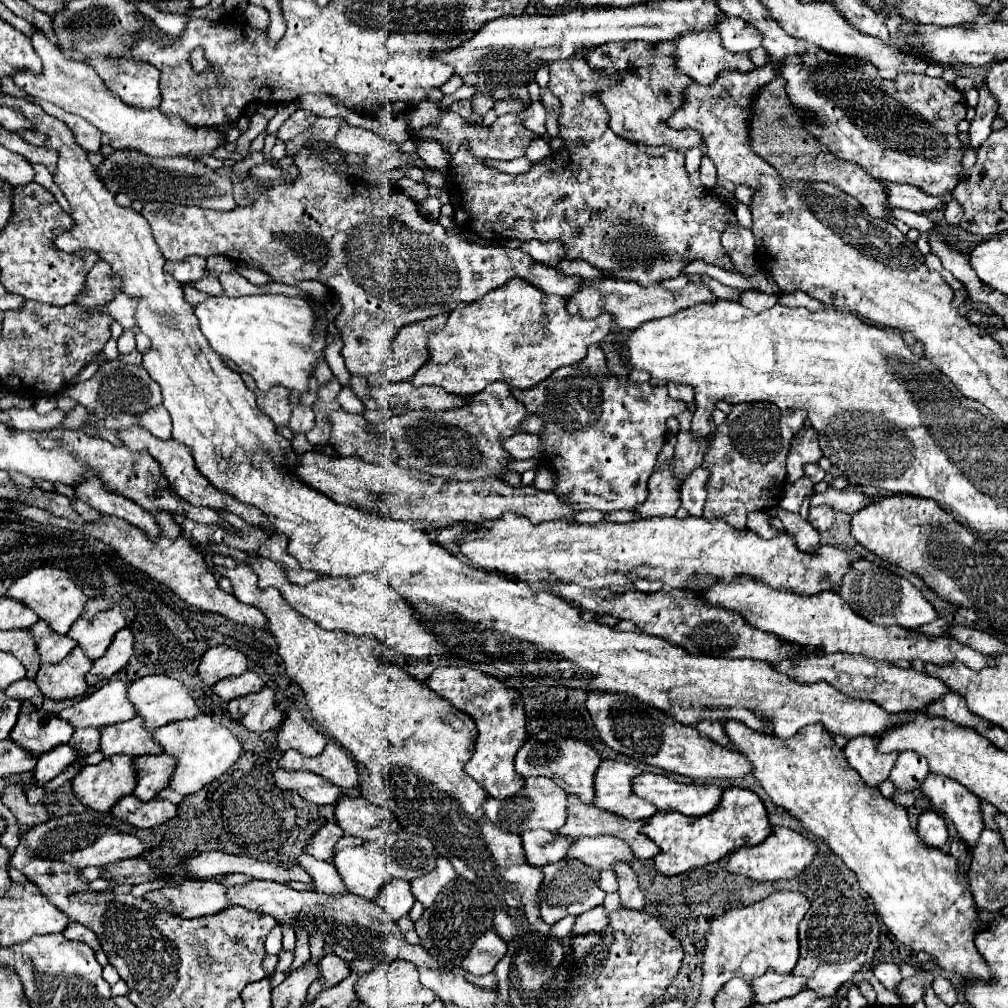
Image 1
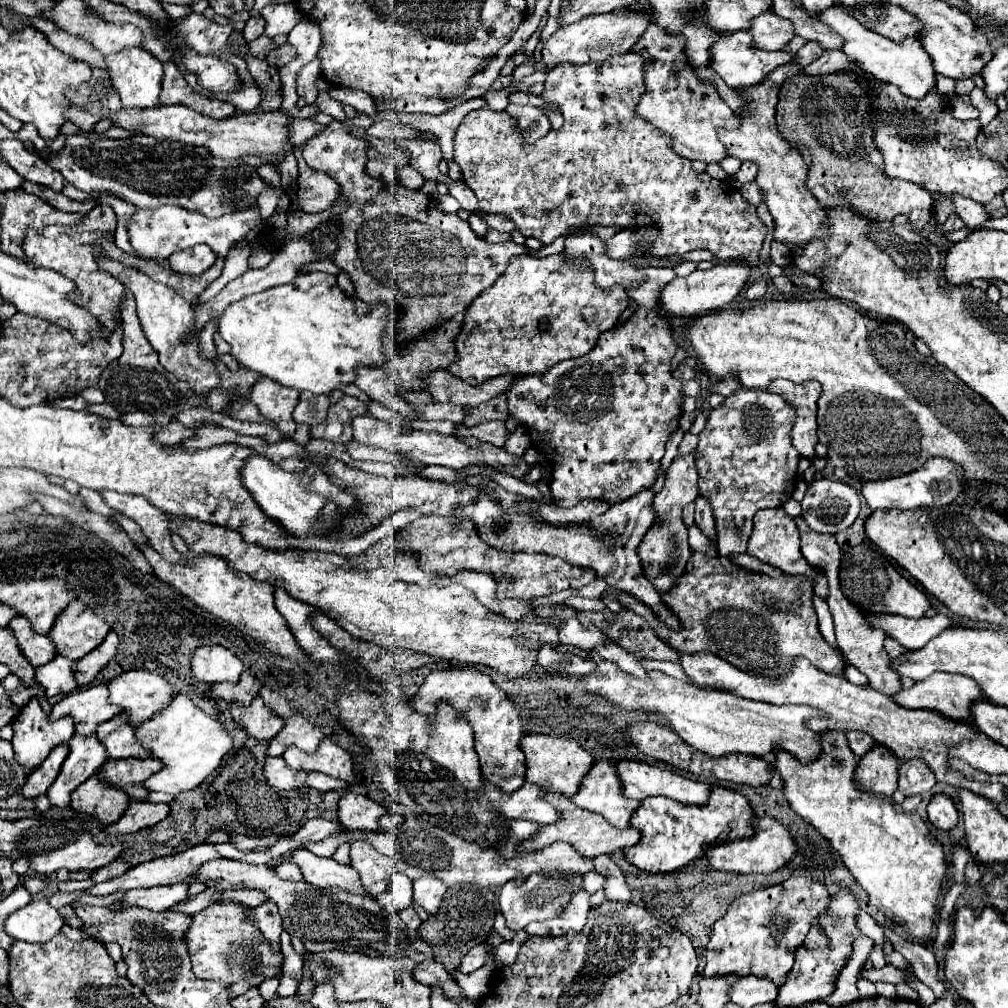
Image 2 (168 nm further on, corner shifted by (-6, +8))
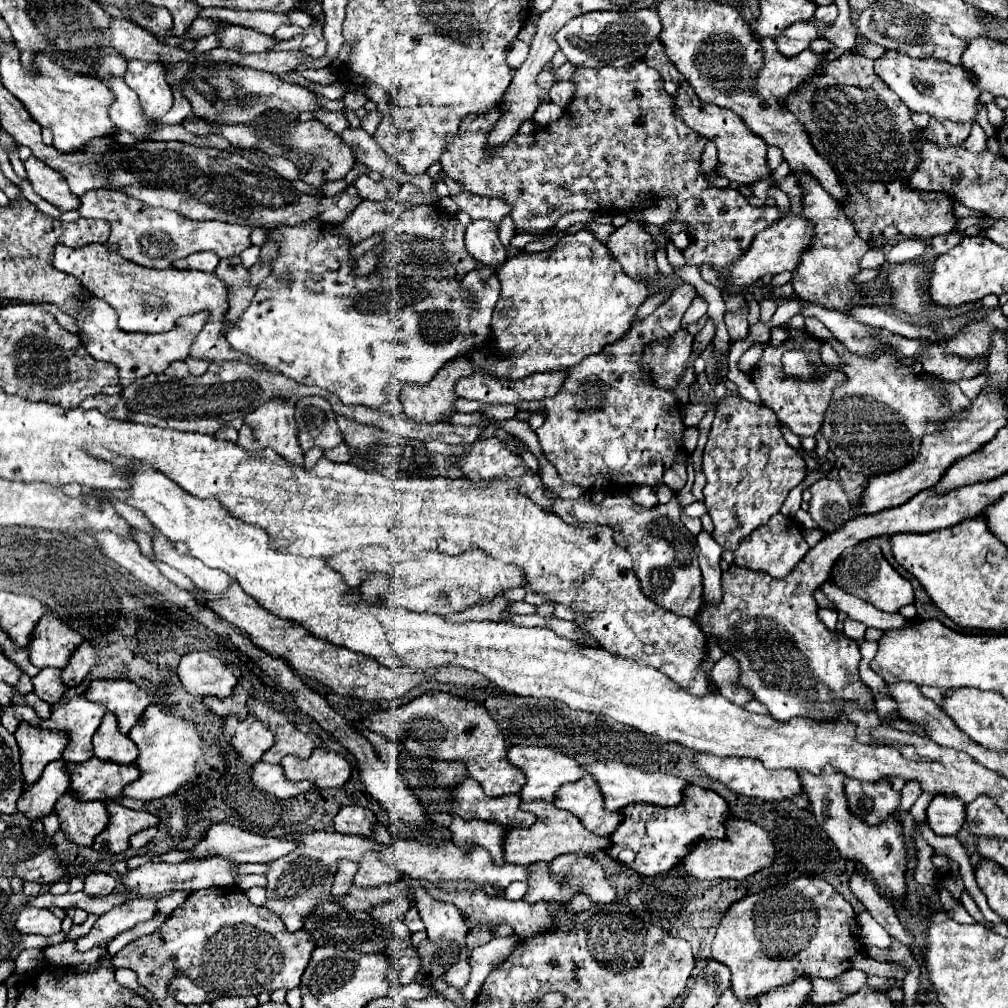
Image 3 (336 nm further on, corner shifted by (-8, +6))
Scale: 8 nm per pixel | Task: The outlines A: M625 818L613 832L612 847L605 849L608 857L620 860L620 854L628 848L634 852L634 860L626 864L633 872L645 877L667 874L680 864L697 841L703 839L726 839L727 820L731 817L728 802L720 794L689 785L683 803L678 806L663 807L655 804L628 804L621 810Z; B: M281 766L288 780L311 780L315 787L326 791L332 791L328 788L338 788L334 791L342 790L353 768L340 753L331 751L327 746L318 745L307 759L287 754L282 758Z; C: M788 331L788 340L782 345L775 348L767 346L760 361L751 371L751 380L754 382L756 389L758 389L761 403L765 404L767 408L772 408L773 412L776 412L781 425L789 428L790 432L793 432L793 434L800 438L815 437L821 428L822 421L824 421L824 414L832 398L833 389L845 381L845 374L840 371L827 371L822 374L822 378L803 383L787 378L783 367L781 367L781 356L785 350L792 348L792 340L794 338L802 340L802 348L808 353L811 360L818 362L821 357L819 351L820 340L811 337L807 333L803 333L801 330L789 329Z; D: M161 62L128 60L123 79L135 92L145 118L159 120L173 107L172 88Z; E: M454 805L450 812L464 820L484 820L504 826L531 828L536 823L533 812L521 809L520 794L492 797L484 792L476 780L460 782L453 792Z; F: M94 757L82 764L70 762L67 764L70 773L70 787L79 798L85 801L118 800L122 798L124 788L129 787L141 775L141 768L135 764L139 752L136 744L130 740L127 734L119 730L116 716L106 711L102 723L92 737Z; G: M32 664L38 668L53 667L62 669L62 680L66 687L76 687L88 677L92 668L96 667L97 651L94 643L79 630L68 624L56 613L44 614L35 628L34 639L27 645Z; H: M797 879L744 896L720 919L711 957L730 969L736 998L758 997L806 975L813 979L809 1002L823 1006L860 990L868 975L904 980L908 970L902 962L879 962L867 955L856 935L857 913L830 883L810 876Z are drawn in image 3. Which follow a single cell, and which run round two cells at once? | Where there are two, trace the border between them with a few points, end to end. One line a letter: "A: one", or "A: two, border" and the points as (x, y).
A: one
B: one
C: one
D: one
E: one
F: two, border (94, 757), (118, 763), (134, 763)
G: two, border (87, 641), (84, 641), (71, 654), (71, 658), (64, 669)
H: two, border (867, 975), (859, 969), (850, 968), (833, 978), (815, 977), (813, 979)

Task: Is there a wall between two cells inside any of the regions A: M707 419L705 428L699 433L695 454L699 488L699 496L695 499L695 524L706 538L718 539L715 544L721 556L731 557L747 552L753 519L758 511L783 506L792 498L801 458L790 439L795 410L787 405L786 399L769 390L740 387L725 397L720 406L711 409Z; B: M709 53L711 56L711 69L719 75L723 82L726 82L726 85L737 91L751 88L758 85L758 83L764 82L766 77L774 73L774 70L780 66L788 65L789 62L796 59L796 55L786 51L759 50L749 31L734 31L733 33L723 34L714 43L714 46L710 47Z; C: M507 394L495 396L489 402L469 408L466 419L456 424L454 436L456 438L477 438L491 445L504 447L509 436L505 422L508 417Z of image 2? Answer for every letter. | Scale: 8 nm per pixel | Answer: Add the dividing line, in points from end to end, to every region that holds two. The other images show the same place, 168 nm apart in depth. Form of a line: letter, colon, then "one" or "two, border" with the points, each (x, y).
A: two, border (699, 495), (702, 495), (709, 504), (714, 521), (715, 537)
B: one
C: two, border (503, 421), (485, 419), (470, 426), (461, 424)

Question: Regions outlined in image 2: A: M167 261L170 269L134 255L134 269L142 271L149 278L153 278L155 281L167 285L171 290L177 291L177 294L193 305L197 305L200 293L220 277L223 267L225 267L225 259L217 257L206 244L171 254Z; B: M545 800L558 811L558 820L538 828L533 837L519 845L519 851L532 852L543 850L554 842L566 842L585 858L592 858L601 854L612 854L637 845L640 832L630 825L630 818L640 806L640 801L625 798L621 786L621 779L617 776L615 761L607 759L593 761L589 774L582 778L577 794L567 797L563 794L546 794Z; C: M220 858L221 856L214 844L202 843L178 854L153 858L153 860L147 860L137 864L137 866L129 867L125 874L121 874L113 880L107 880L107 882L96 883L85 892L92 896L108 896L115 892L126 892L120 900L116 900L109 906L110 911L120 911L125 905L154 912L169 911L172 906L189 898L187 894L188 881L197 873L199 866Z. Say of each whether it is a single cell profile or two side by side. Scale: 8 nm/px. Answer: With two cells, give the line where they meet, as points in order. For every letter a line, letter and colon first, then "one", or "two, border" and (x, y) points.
A: two, border (217, 257), (211, 266), (202, 273), (180, 273), (170, 269)
B: two, border (570, 797), (575, 805), (599, 813), (615, 827), (629, 825)
C: two, border (187, 882), (175, 881), (150, 887), (137, 887), (131, 888), (126, 892)

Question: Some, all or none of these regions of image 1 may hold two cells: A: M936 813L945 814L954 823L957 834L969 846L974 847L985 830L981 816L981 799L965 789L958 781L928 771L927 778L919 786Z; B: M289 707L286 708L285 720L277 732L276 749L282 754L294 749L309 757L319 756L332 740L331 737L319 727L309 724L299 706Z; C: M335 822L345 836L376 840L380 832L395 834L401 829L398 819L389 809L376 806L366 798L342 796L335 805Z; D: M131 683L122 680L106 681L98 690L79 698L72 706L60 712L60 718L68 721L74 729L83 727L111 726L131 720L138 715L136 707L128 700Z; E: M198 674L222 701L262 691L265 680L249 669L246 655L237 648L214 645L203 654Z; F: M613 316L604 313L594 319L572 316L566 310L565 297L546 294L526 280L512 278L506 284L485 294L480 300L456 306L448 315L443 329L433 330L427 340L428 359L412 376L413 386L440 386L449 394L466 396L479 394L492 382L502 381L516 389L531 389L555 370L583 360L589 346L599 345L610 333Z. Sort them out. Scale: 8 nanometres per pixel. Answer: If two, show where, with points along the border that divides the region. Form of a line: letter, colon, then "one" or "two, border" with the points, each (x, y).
A: one
B: one
C: one
D: one
E: two, border (248, 669), (237, 675), (223, 677), (209, 687)
F: one

